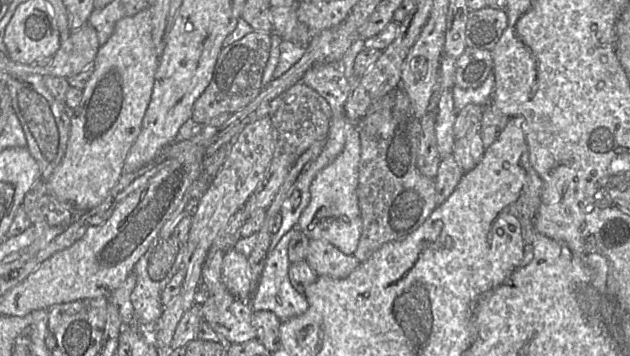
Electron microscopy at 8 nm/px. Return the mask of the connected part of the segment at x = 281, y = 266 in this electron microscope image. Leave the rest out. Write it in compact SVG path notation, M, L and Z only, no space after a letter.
M295 229L288 231L268 254L262 276L249 304L254 312L268 310L283 322L303 315L309 307L306 297L291 284L288 245Z

